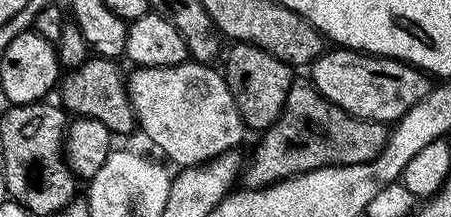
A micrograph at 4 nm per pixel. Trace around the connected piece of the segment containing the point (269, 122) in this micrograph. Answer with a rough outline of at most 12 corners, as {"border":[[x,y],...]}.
{"border":[[235,43],[221,74],[244,128],[272,127],[293,69]]}

